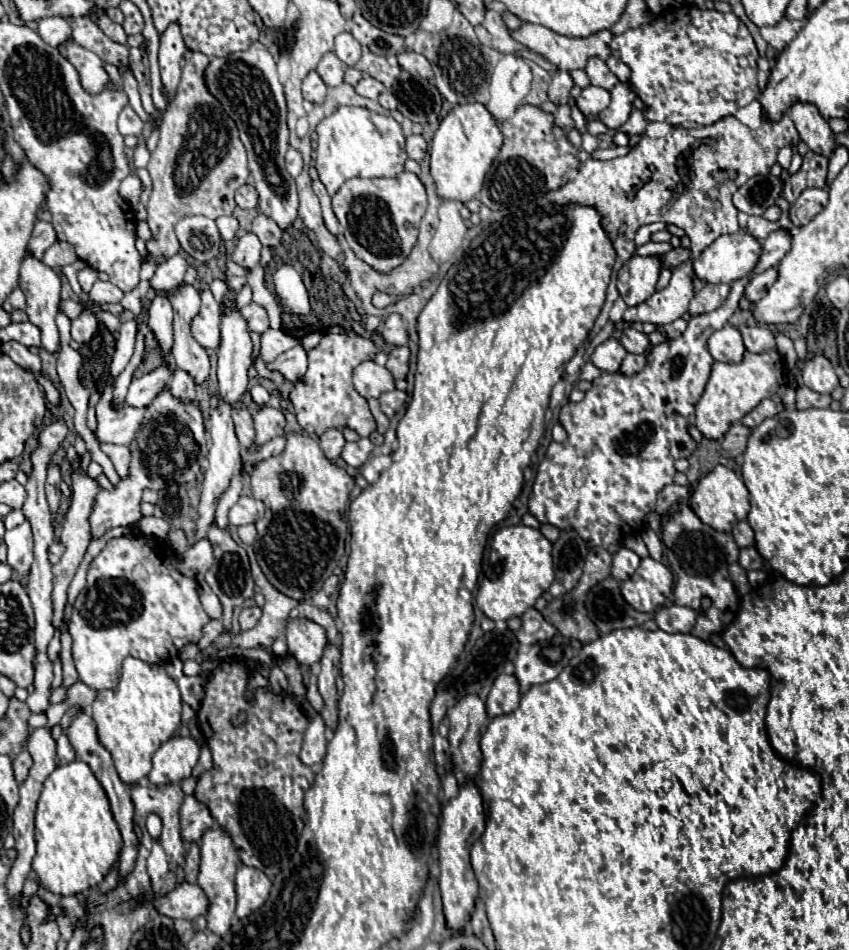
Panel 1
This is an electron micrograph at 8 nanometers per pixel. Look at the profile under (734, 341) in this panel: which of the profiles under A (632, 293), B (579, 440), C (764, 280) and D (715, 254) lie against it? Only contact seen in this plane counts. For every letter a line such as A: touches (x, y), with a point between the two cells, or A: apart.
A: apart
B: touches (708, 338)
C: apart
D: apart

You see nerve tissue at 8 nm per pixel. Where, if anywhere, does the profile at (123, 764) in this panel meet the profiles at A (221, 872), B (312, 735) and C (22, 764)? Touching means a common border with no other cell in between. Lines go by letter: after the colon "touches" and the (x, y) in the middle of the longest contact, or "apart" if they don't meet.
A: apart
B: apart
C: apart

